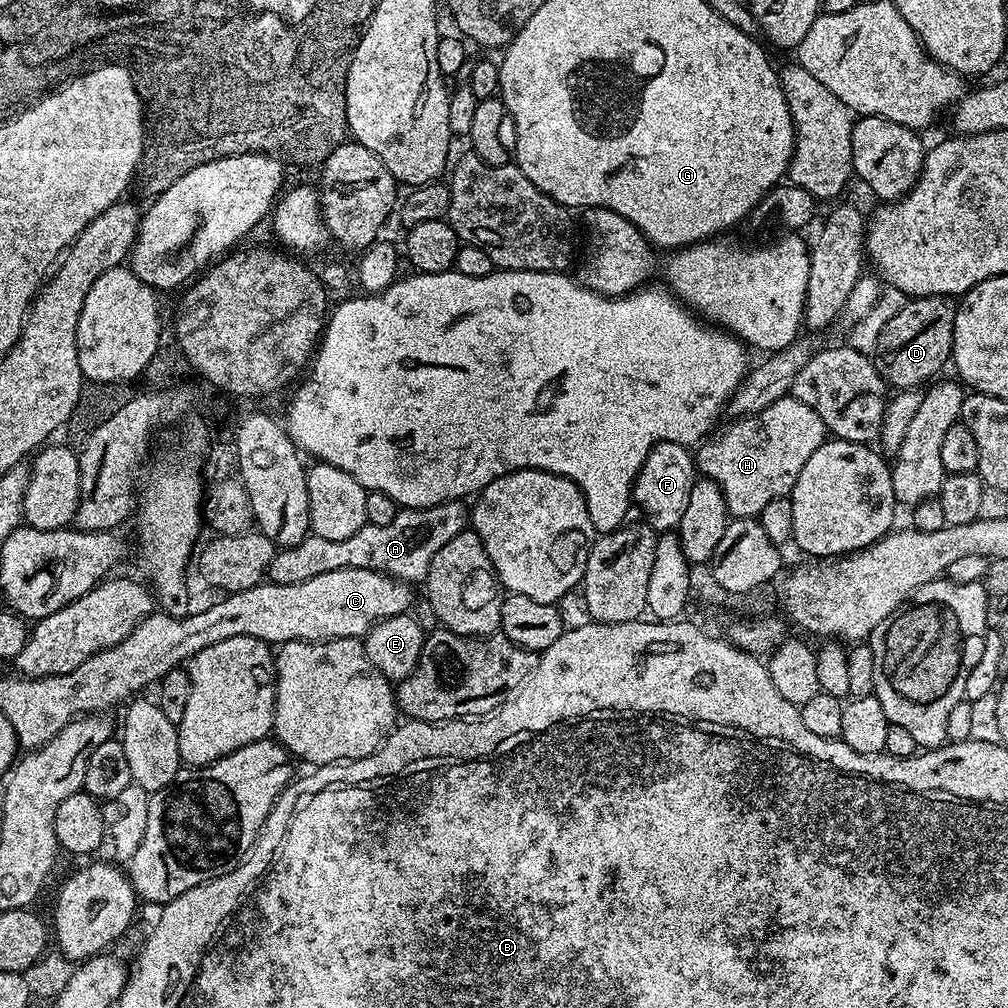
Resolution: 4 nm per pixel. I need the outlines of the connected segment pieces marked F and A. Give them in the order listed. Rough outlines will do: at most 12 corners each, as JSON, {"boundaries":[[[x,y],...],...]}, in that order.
{"boundaries":[[[680,443],[653,446],[632,488],[657,532],[680,525],[695,459]],[[459,500],[400,508],[330,542],[277,551],[273,584],[330,570],[427,581],[434,554],[469,527]]]}

